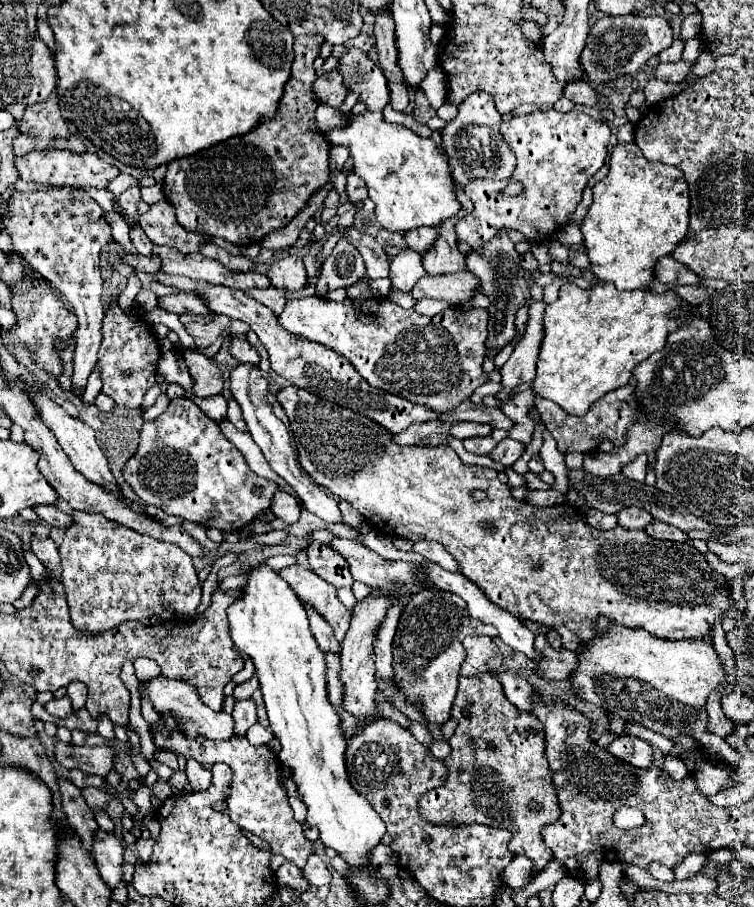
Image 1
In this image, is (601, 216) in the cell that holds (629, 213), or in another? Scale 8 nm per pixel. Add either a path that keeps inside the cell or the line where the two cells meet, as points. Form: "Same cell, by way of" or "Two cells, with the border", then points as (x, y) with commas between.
Same cell, by way of (615, 221)

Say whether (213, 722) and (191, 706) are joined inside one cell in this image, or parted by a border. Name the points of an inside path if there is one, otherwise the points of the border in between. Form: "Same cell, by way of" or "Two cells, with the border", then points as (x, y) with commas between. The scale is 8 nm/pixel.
Same cell, by way of (203, 712)

